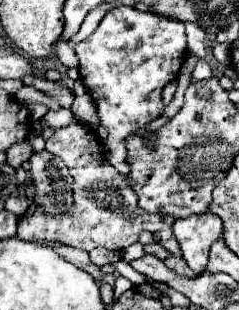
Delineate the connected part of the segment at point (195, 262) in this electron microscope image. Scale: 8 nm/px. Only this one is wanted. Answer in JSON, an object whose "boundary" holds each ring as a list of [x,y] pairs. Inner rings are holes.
{"boundary":[[[211,212],[173,222],[173,234],[181,246],[183,258],[195,274],[201,274],[205,270],[209,248],[221,238],[221,232],[221,220]]]}

